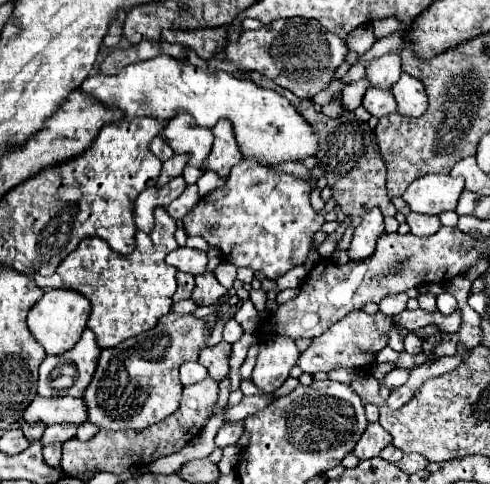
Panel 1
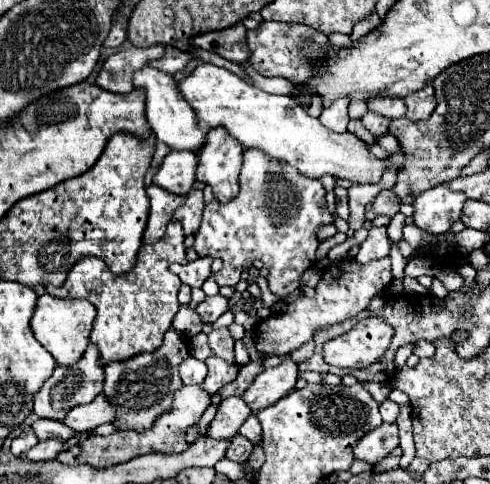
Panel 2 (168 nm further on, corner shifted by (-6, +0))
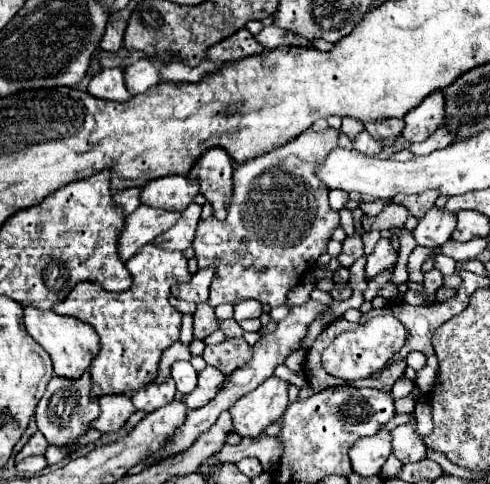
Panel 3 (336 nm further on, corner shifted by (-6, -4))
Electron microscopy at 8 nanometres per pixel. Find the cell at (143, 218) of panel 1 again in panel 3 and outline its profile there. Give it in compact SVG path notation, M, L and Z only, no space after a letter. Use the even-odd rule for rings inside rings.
M140 205L132 215L124 221L124 231L120 231L118 239L118 255L122 261L128 261L136 255L144 245L152 243L158 235L170 229L178 221L178 211L154 209L148 205Z

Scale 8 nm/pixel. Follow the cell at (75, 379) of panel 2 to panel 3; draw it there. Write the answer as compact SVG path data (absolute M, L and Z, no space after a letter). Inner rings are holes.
M88 371L76 381L54 377L48 383L48 389L36 407L36 423L50 445L60 449L76 445L78 439L90 429L90 423L98 419L100 415L98 399L90 399L90 389L92 389L92 383L90 383Z

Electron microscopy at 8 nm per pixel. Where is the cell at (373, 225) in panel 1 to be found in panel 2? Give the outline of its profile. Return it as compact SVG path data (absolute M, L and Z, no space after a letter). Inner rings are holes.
M372 227L368 231L366 241L360 245L356 261L370 263L370 261L386 257L388 253L390 253L390 239L386 235L386 227Z

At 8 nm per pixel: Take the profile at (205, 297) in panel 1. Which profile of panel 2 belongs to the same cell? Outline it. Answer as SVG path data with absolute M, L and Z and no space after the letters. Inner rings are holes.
M220 293L214 297L206 297L198 307L196 307L198 315L202 317L204 323L214 323L222 313L228 311L228 299L222 297Z

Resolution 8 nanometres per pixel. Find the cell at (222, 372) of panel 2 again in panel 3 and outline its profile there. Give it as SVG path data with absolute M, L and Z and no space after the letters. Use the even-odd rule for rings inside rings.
M206 367L204 371L198 373L198 385L186 397L186 405L190 409L204 407L206 403L210 403L216 397L216 393L220 391L222 383L224 383L224 375L218 369L214 369L214 367Z

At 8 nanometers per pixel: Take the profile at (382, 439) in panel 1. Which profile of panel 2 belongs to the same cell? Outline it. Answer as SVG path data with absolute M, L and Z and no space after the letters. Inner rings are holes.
M382 423L380 427L366 433L354 447L354 457L376 465L392 449L398 447L398 427L396 423Z

